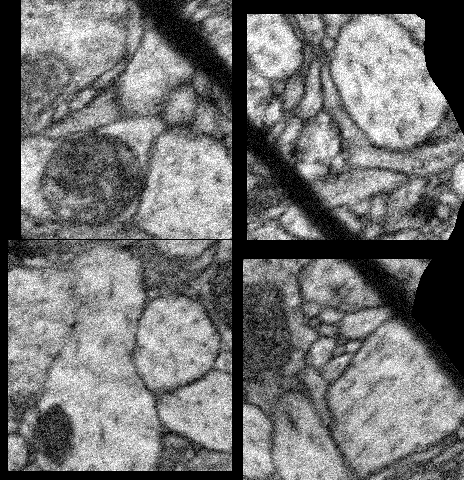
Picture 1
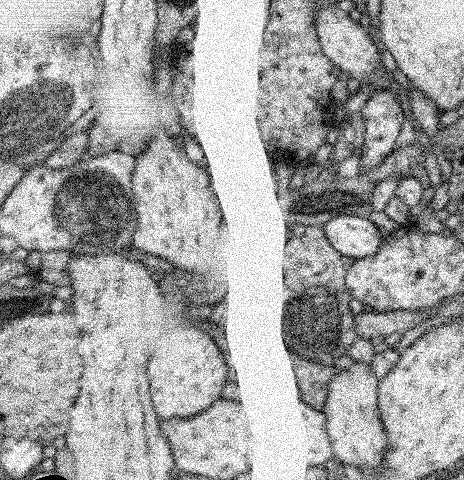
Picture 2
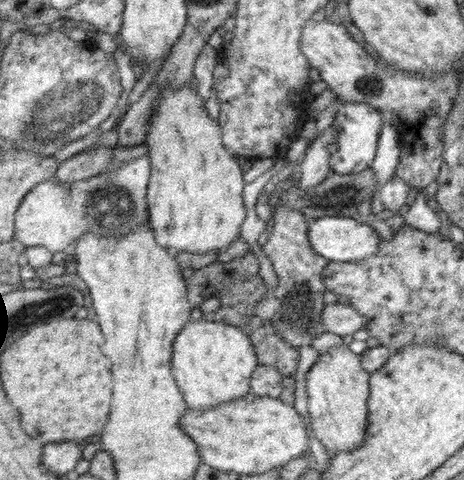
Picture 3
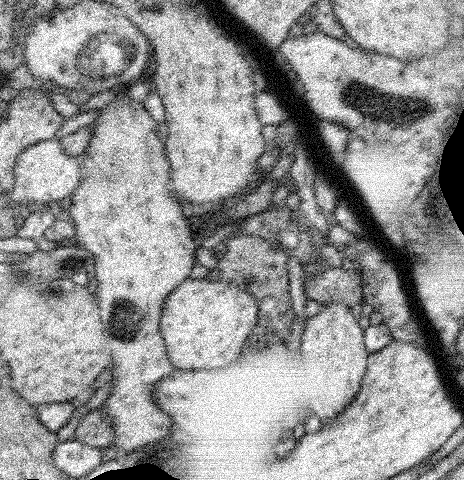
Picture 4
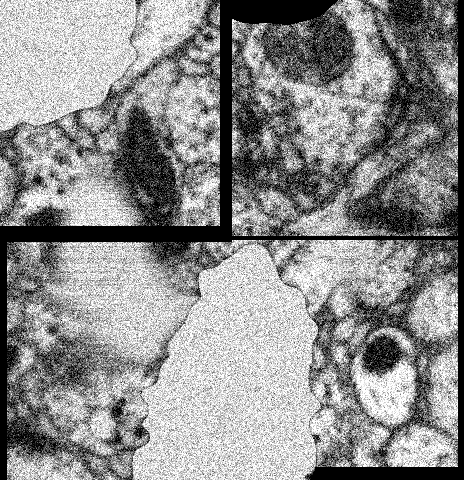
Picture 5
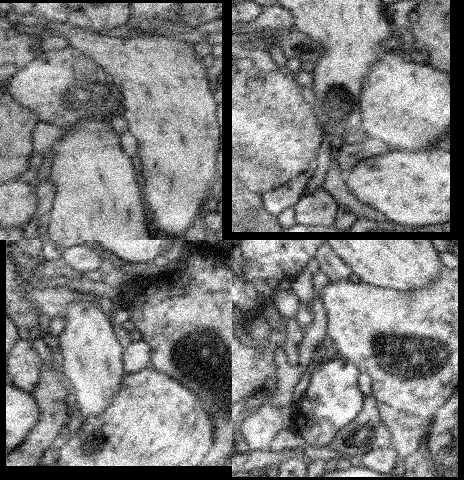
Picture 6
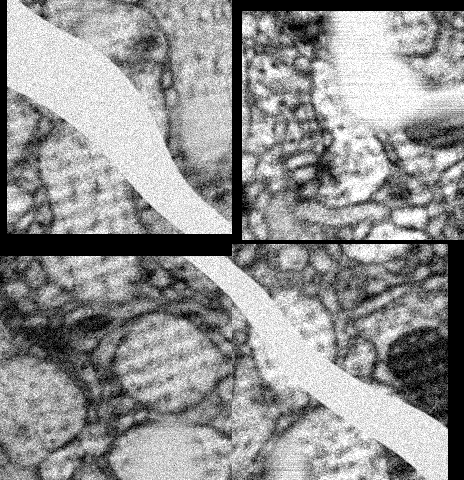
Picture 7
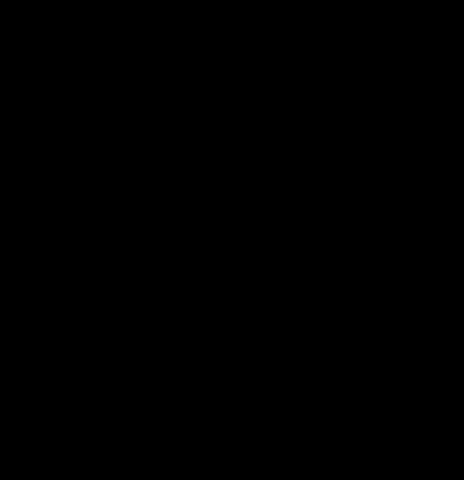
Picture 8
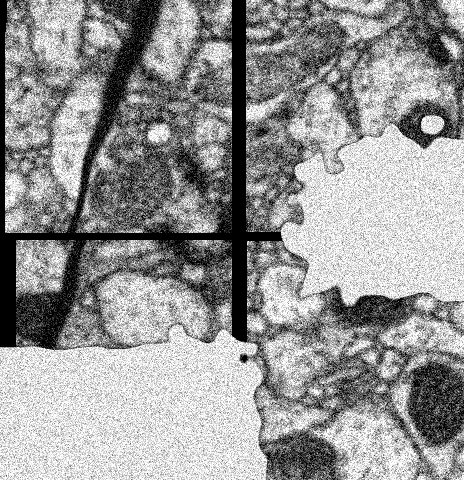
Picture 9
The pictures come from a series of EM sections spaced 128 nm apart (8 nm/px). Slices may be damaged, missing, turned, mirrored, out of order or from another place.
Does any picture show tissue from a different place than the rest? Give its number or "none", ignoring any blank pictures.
5

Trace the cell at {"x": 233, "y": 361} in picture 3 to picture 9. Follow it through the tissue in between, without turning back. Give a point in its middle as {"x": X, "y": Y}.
{"x": 166, "y": 315}

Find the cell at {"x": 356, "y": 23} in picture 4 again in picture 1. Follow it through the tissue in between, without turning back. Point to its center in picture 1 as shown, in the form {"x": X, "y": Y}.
{"x": 387, "y": 82}

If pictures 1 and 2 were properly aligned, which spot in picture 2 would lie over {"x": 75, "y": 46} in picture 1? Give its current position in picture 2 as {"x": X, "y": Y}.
{"x": 62, "y": 81}

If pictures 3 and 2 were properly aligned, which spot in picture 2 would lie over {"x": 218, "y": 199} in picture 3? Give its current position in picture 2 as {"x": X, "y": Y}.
{"x": 191, "y": 200}

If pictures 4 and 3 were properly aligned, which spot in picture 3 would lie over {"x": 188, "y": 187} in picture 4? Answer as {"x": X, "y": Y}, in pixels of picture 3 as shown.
{"x": 175, "y": 222}

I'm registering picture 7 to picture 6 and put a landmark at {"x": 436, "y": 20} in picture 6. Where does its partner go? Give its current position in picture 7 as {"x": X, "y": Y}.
{"x": 210, "y": 289}

